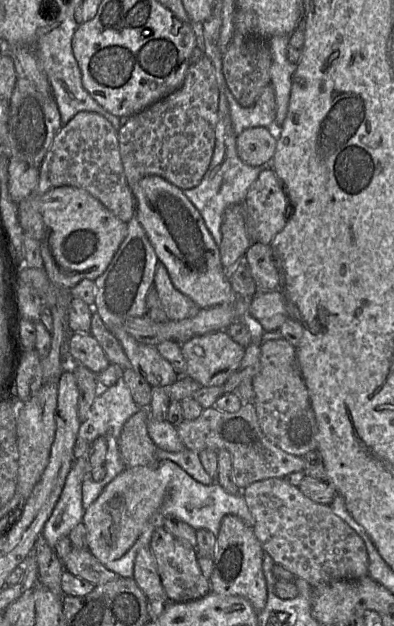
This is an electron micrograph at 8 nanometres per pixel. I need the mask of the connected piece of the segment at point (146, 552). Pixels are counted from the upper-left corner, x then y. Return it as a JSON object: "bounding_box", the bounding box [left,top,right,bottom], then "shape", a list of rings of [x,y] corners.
{"bounding_box":[133,546,168,602],"shape":[[[149,546],[138,550],[134,561],[133,579],[147,599],[168,602],[166,592],[156,569],[155,559]]]}

